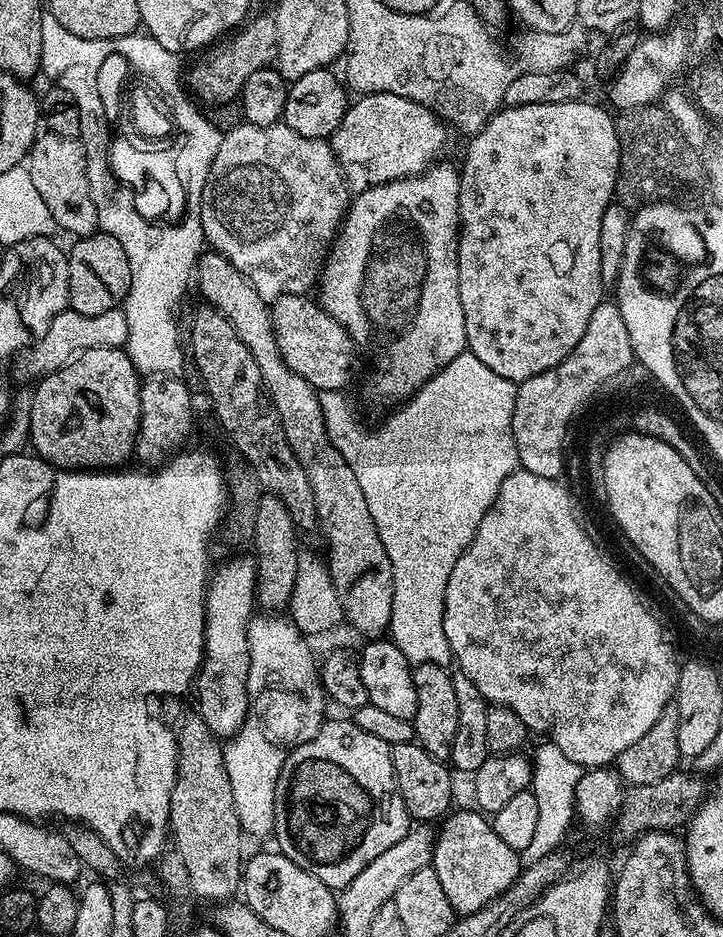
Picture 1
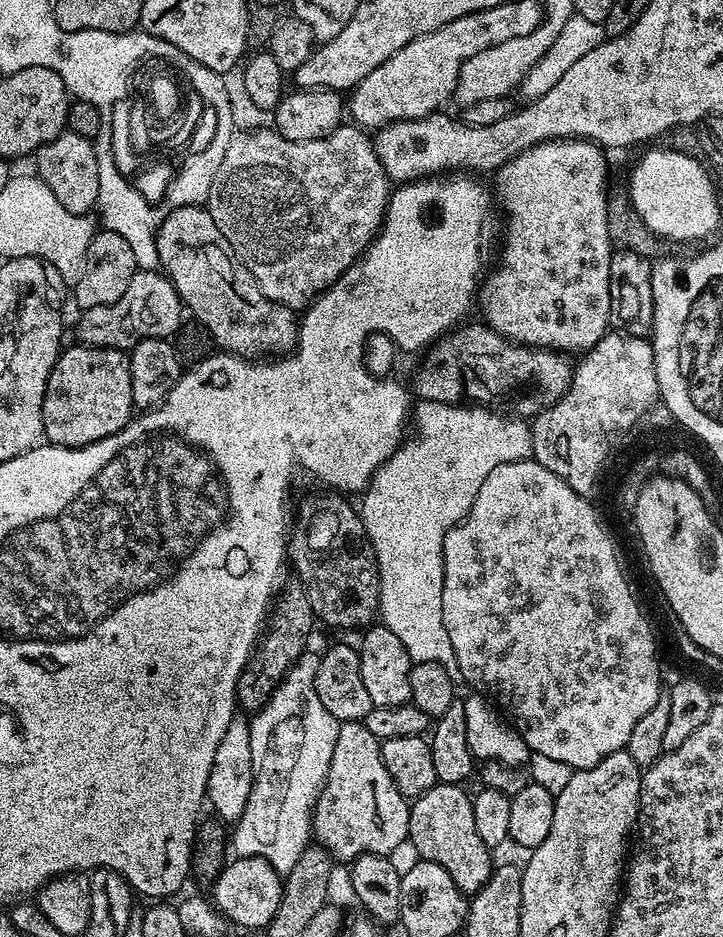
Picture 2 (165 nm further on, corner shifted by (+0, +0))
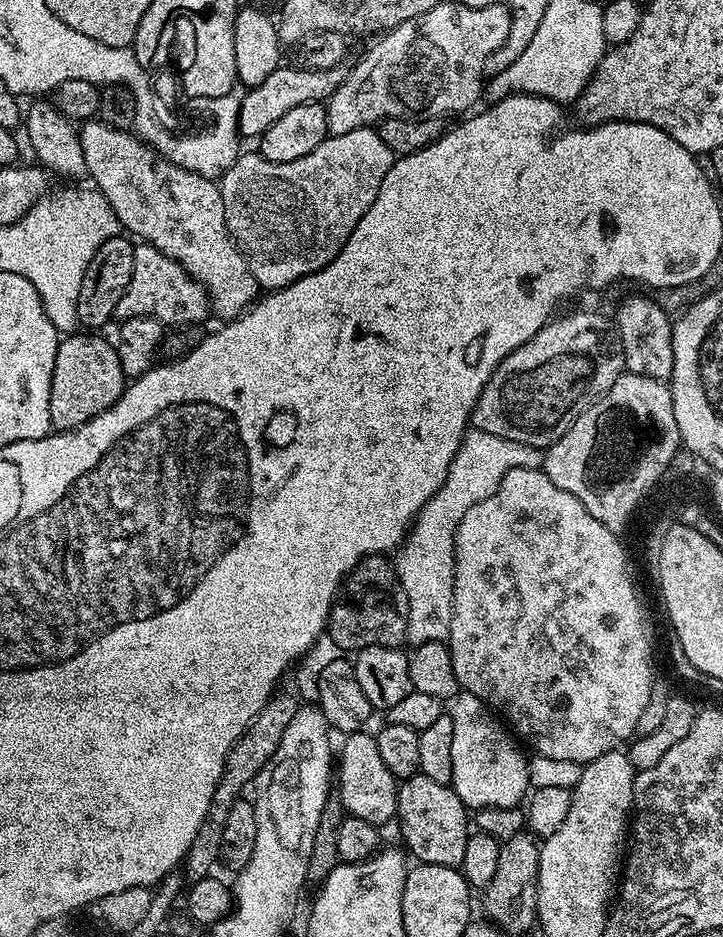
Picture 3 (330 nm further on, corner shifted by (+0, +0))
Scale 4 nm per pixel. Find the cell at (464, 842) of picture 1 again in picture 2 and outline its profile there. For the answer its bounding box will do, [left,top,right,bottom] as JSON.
[408,782,494,894]

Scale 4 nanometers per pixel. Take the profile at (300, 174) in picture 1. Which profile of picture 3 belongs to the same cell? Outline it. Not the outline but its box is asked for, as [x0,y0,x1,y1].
[220,126,393,289]

